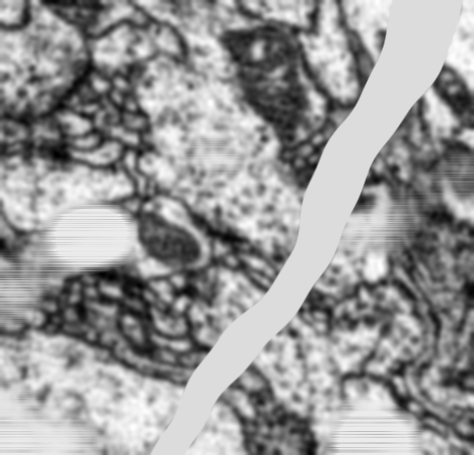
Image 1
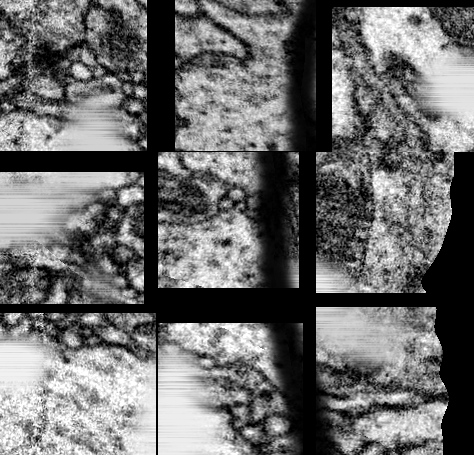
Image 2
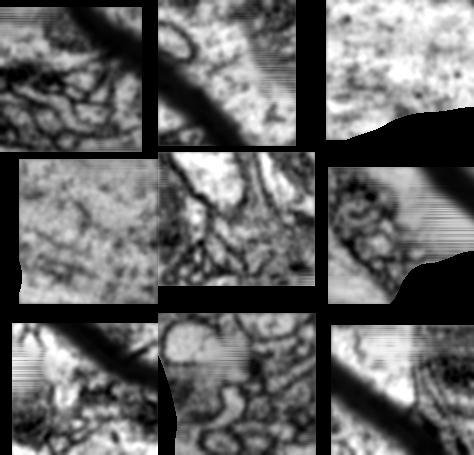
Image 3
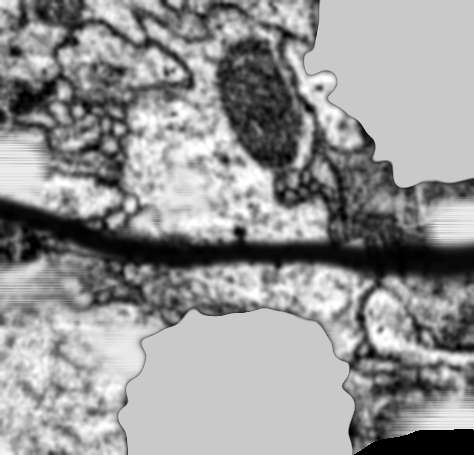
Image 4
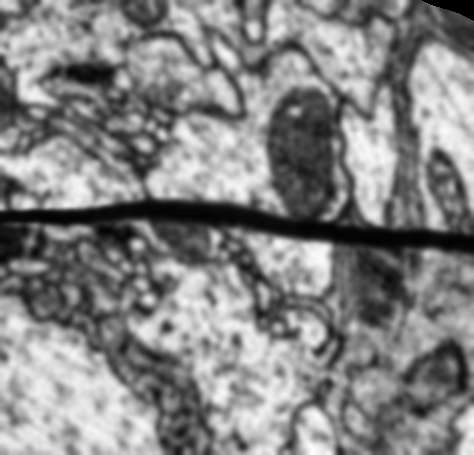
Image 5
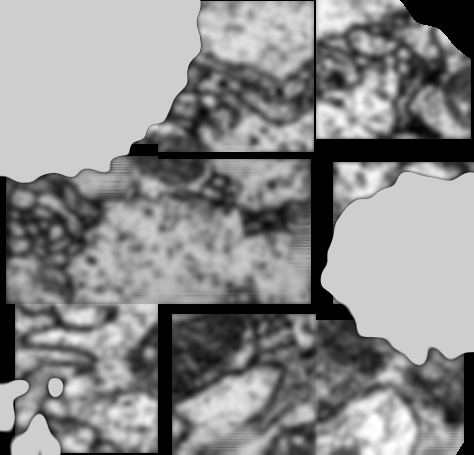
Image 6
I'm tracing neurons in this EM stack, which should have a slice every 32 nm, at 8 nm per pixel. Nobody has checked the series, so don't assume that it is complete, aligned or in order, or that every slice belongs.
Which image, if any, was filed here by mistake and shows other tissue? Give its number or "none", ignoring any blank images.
none

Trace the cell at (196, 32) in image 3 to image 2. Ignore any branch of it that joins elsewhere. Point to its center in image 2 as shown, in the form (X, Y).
(276, 126)

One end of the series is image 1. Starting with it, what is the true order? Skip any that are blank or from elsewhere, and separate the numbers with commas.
1, 3, 6, 5, 4, 2

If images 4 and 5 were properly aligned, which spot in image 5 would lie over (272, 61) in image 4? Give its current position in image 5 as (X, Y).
(327, 126)

